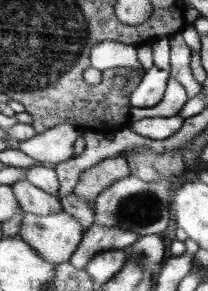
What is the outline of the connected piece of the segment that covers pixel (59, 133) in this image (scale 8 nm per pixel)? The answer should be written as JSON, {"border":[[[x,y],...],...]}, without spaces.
{"border":[[[71,123],[51,127],[50,130],[34,135],[31,139],[19,141],[19,150],[37,161],[55,165],[74,157],[75,140],[84,129]]]}

